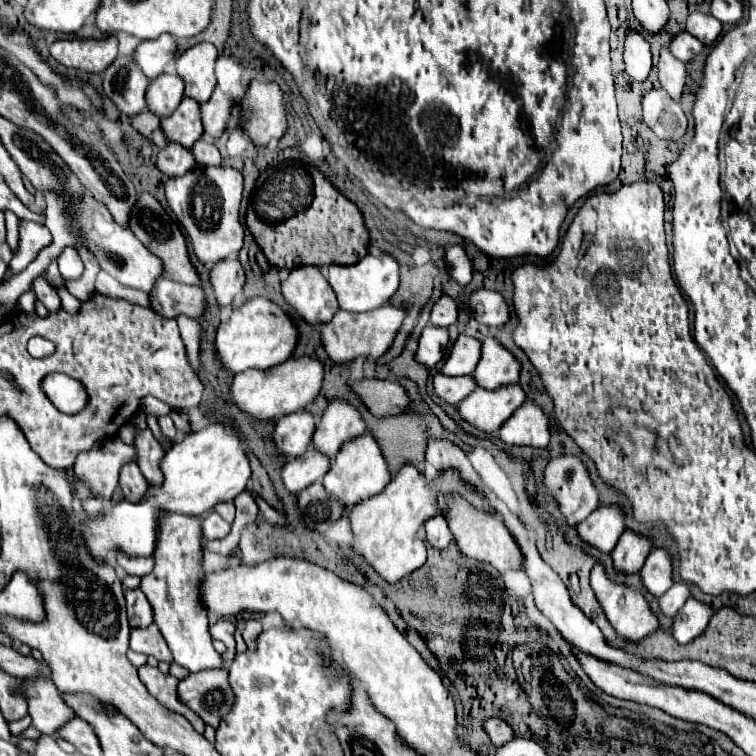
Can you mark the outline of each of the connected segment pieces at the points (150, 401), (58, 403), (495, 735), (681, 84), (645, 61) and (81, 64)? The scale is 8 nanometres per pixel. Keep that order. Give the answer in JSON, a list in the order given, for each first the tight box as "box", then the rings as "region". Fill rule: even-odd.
[{"box":[142,397,172,415],"region":[[[146,397],[142,401],[142,409],[148,415],[166,415],[166,413],[172,413],[172,409],[166,403],[160,403],[160,399],[156,399],[156,397]]]},{"box":[42,373,88,413],"region":[[[60,373],[48,375],[42,381],[42,389],[48,395],[48,399],[54,403],[54,407],[64,413],[82,411],[88,399],[88,393],[84,391],[82,383],[76,383],[76,379]]]},{"box":[484,717,514,747],"region":[[[490,717],[490,719],[486,719],[486,721],[484,721],[484,729],[486,729],[486,733],[490,735],[490,739],[492,739],[492,743],[494,743],[496,747],[502,747],[504,743],[508,743],[508,741],[514,739],[512,727],[510,727],[504,719],[500,719],[500,717]]]},{"box":[658,49,688,101],"region":[[[662,49],[662,53],[660,53],[658,77],[660,77],[662,87],[670,93],[670,97],[680,101],[682,99],[682,91],[686,87],[688,71],[686,71],[686,65],[682,61],[678,61],[668,49]]]},{"box":[624,33,652,81],"region":[[[628,33],[624,43],[626,71],[634,81],[646,81],[652,71],[652,55],[648,41],[638,33]]]},{"box":[50,35,118,73],"region":[[[112,35],[104,39],[58,39],[50,45],[50,55],[66,67],[98,73],[116,59],[118,39]]]}]

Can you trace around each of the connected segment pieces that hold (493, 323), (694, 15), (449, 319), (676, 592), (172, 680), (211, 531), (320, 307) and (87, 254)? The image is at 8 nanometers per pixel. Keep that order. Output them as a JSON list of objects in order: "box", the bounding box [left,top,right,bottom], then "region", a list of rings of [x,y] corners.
[{"box":[472,291,510,327],"region":[[[476,291],[472,295],[472,309],[476,319],[490,327],[498,327],[510,321],[510,307],[500,291]]]},{"box":[686,11,722,45],"region":[[[692,11],[686,21],[686,31],[692,33],[696,39],[700,39],[704,45],[712,45],[722,33],[722,23],[712,15]]]},{"box":[432,295,458,327],"region":[[[442,295],[436,303],[434,303],[434,309],[432,309],[432,325],[436,327],[450,327],[458,321],[458,303],[448,297],[448,295]]]},{"box":[660,581,690,617],"region":[[[676,581],[662,597],[660,597],[660,609],[662,613],[666,613],[668,617],[674,617],[678,613],[678,609],[686,603],[686,599],[690,597],[690,587],[684,581]]]},{"box":[140,663,204,733],"region":[[[148,663],[140,667],[140,681],[146,685],[146,689],[168,709],[184,715],[186,719],[190,719],[190,723],[194,725],[194,729],[198,733],[204,733],[204,721],[200,719],[200,715],[196,715],[194,711],[188,711],[188,707],[184,707],[184,703],[180,703],[180,697],[176,695],[176,687],[178,687],[178,679],[170,673],[162,673],[158,667],[150,667]]]},{"box":[202,511,230,539],"region":[[[208,511],[202,519],[204,539],[224,539],[230,533],[230,523],[224,521],[216,511]]]},{"box":[282,267,338,325],"region":[[[296,267],[282,281],[282,293],[292,305],[296,317],[302,317],[310,325],[328,323],[338,311],[336,293],[328,287],[328,279],[320,267]]]},{"box":[66,247,100,299],"region":[[[76,247],[82,263],[86,265],[84,269],[84,275],[76,281],[66,281],[66,289],[78,297],[78,299],[88,299],[88,295],[92,295],[94,291],[94,281],[96,281],[96,275],[100,273],[100,263],[96,263],[96,257],[92,255],[92,251],[84,251],[84,247]]]}]

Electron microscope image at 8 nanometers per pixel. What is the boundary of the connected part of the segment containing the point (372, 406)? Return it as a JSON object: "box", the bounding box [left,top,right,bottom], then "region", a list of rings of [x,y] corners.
{"box":[350,379,408,417],"region":[[[362,379],[350,385],[376,417],[400,415],[400,411],[408,411],[408,391],[398,381]]]}

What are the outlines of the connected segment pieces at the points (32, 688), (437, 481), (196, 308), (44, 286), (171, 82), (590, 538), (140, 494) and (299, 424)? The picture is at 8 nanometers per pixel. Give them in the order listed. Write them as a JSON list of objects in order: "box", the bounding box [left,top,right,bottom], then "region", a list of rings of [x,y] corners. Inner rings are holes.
[{"box":[22,679,74,733],"region":[[[30,679],[22,687],[28,697],[28,713],[32,715],[32,725],[40,733],[56,733],[68,719],[74,719],[72,709],[66,707],[60,691],[52,683],[52,679]]]},{"box":[350,463,496,583],"region":[[[406,463],[380,495],[372,495],[366,503],[356,503],[350,515],[352,531],[356,535],[356,549],[386,581],[396,583],[424,565],[428,551],[424,541],[424,523],[426,519],[440,515],[440,507],[436,507],[436,497],[440,495],[464,495],[464,499],[468,499],[474,507],[480,507],[480,511],[496,515],[496,511],[492,511],[488,503],[484,503],[484,499],[480,499],[480,495],[476,495],[476,491],[460,479],[460,475],[456,475],[456,471],[440,471],[434,479],[428,479],[412,467],[412,463]]]},{"box":[150,279,206,319],"region":[[[160,279],[154,285],[150,299],[152,299],[152,309],[164,317],[188,315],[198,319],[206,311],[202,287],[182,285],[172,279]]]},{"box":[32,277,62,313],"region":[[[36,277],[34,283],[32,283],[32,287],[34,287],[36,297],[46,305],[46,309],[48,309],[50,313],[52,313],[52,311],[60,311],[62,301],[60,301],[60,297],[58,297],[58,293],[56,293],[56,289],[54,289],[52,285],[48,285],[42,277]]]},{"box":[146,73,184,117],"region":[[[162,73],[152,81],[146,91],[148,109],[158,117],[168,117],[180,105],[184,97],[184,81],[176,73]]]},{"box":[578,503,626,553],"region":[[[618,503],[598,507],[592,515],[588,515],[588,519],[584,519],[578,525],[580,537],[604,553],[614,549],[624,529],[626,529],[626,511]]]},{"box":[120,463,148,503],"region":[[[128,463],[120,471],[120,487],[124,491],[124,499],[136,503],[136,499],[144,499],[144,491],[148,491],[148,481],[140,473],[136,463]]]},{"box":[274,411,316,457],"region":[[[296,411],[292,415],[284,415],[276,423],[274,439],[278,451],[286,457],[304,455],[308,445],[312,443],[312,431],[316,429],[314,415],[308,411]]]}]

